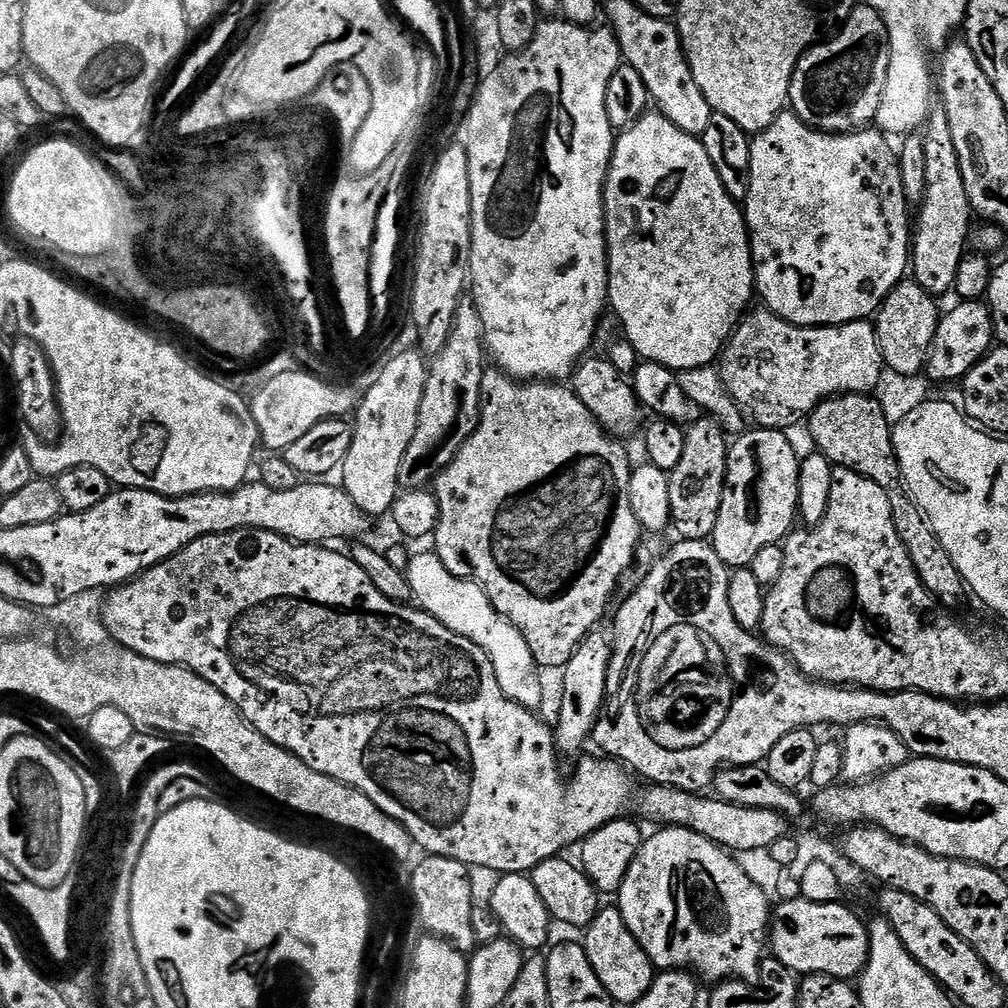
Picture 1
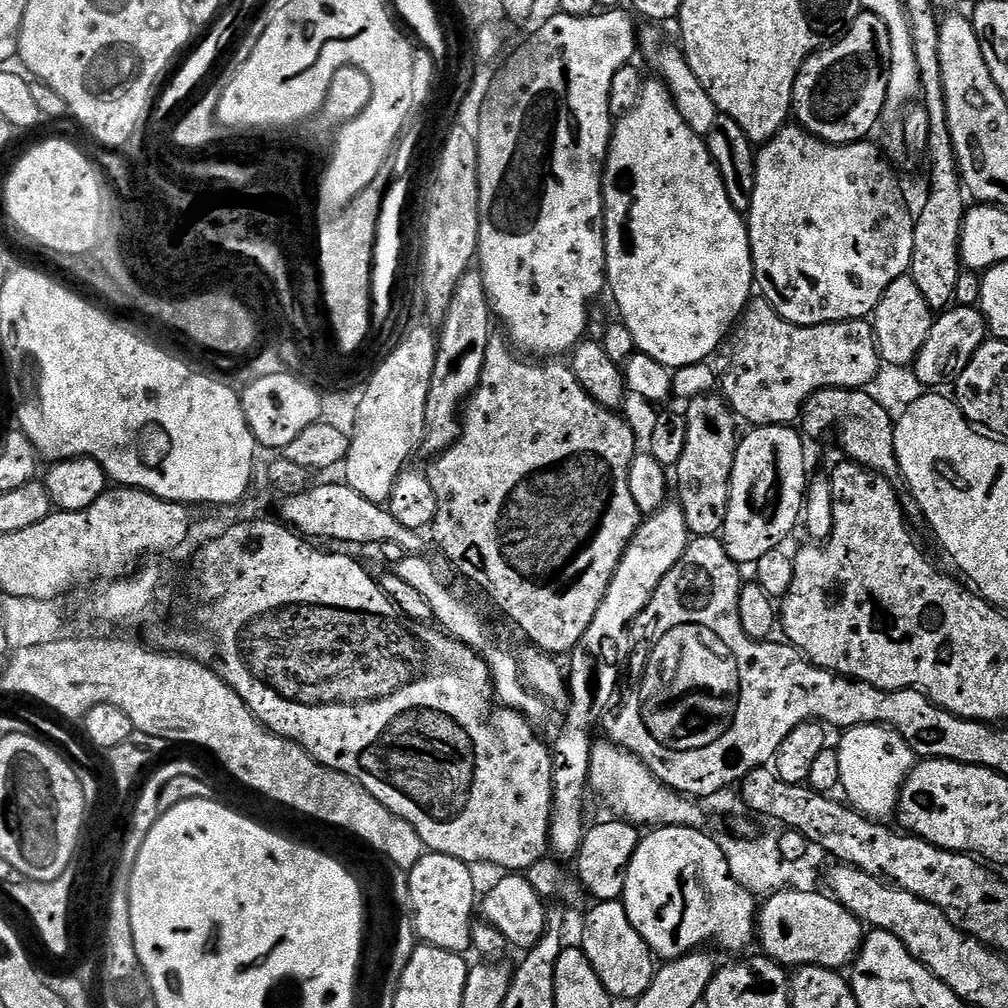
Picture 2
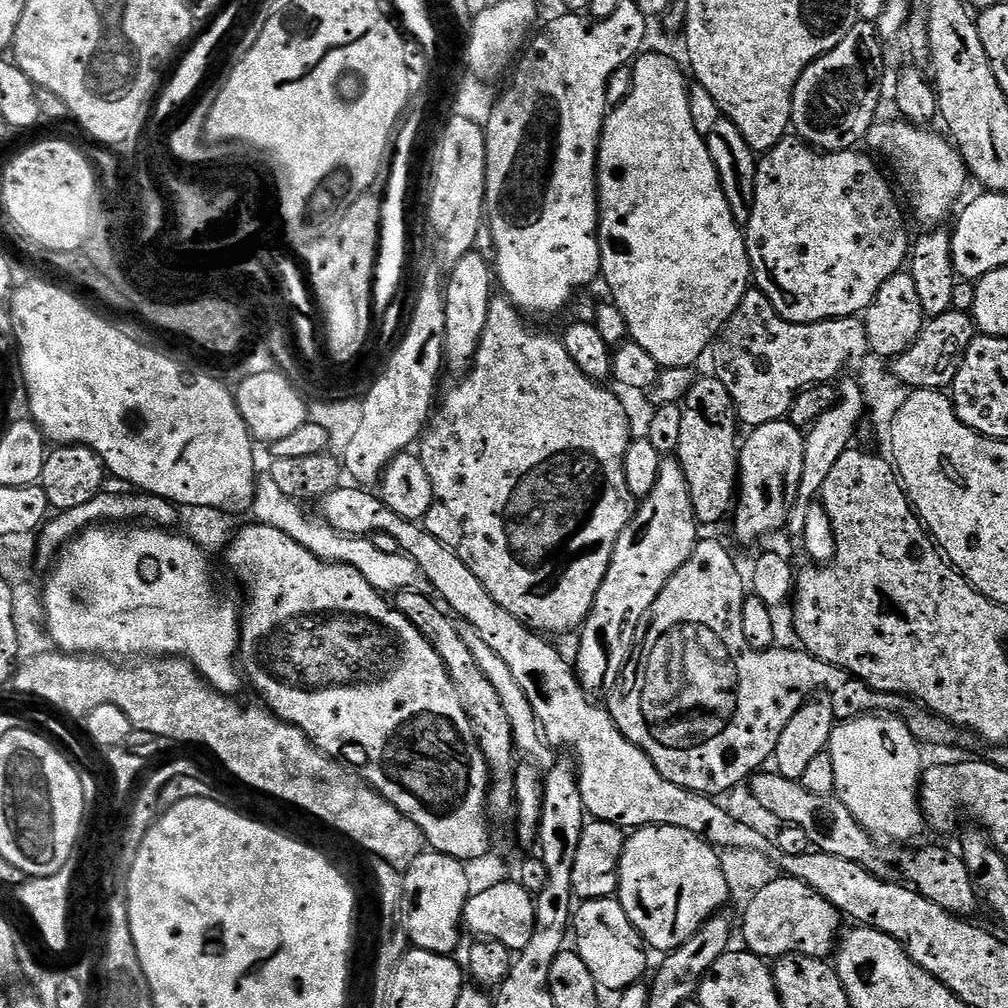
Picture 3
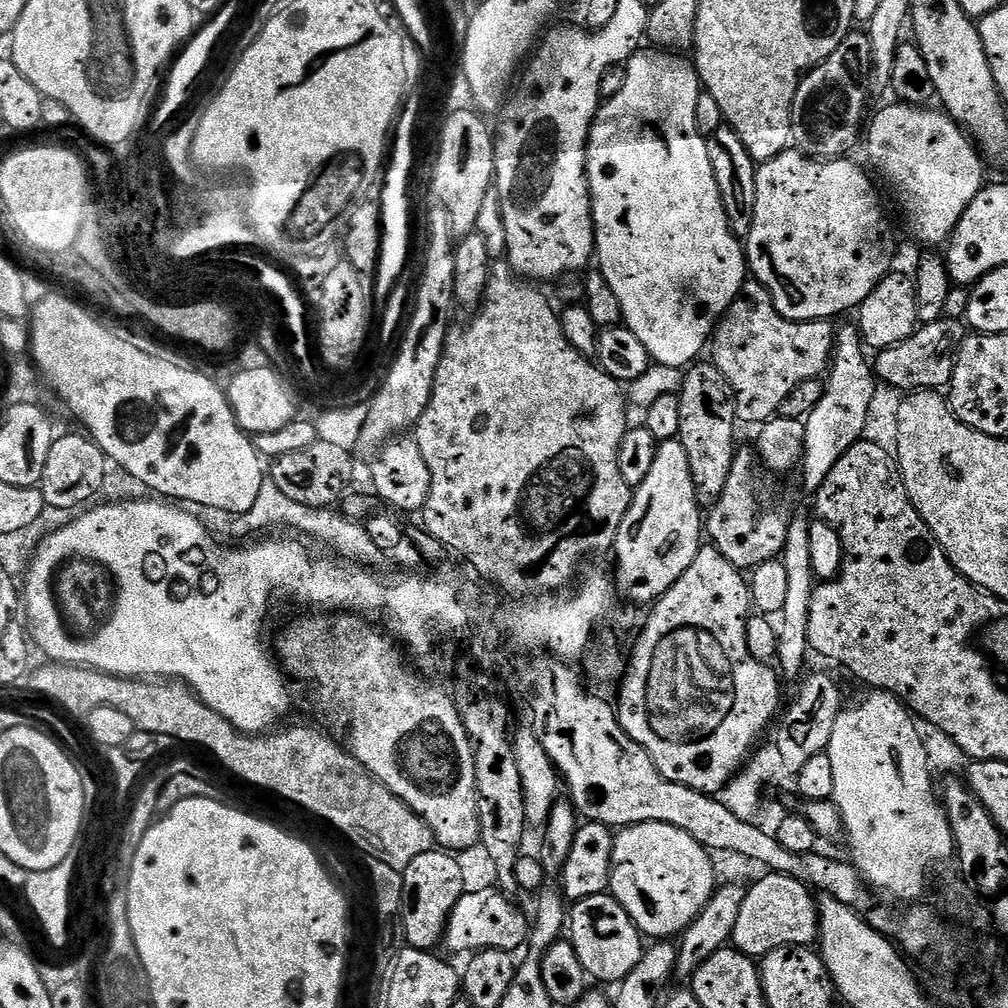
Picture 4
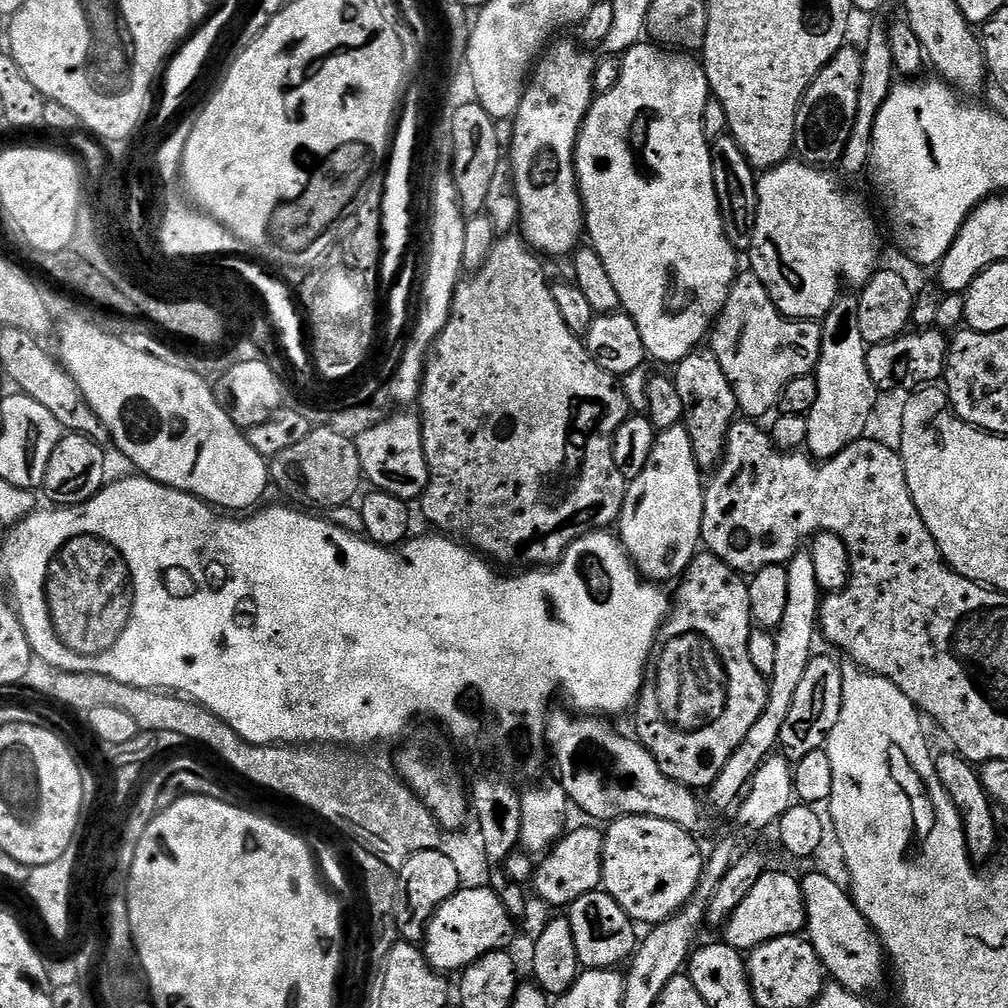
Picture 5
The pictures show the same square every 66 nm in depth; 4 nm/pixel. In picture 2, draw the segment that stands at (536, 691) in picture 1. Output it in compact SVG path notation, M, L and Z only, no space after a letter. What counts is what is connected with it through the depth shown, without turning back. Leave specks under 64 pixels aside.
M408 554L402 562L398 562L394 566L395 574L398 578L402 578L406 582L410 582L410 586L414 586L414 590L418 590L418 594L422 594L422 598L426 598L426 602L430 602L430 610L432 611L435 623L452 639L462 642L467 648L474 651L488 663L488 669L492 675L492 686L494 696L497 701L505 708L515 708L521 715L528 720L529 724L539 726L544 719L547 718L549 709L546 707L545 701L541 700L535 692L531 691L527 684L524 683L518 665L517 657L510 649L504 648L504 644L500 640L492 637L492 632L488 629L488 624L471 608L468 604L463 604L446 585L440 581L438 573L432 569L431 564L423 560L425 557L420 554Z

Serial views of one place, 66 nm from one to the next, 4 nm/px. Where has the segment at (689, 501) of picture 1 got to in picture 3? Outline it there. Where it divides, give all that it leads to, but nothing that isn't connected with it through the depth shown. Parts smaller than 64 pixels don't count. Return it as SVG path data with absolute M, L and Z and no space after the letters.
M701 375L690 386L682 401L682 431L674 456L686 474L686 486L697 525L716 524L729 519L738 491L738 417L736 407L722 382L715 375Z

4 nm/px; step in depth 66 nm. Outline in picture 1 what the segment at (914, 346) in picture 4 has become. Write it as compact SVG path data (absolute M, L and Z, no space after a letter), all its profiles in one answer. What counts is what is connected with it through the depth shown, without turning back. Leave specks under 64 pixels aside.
M960 300L956 302L949 312L945 311L940 318L940 325L936 328L932 348L928 352L926 376L932 380L956 380L963 381L965 374L979 362L987 352L992 351L996 331L992 325L992 311L984 300Z

